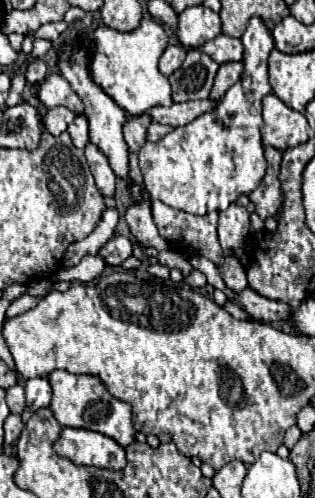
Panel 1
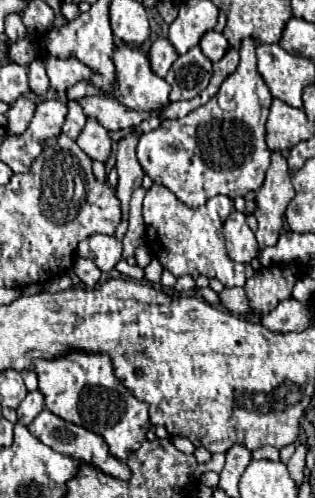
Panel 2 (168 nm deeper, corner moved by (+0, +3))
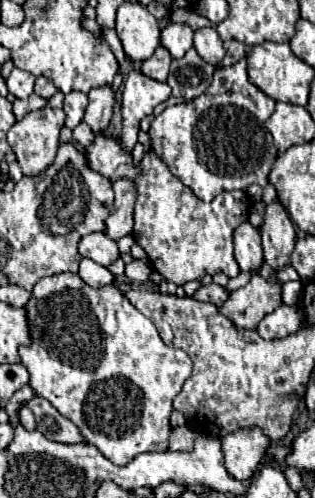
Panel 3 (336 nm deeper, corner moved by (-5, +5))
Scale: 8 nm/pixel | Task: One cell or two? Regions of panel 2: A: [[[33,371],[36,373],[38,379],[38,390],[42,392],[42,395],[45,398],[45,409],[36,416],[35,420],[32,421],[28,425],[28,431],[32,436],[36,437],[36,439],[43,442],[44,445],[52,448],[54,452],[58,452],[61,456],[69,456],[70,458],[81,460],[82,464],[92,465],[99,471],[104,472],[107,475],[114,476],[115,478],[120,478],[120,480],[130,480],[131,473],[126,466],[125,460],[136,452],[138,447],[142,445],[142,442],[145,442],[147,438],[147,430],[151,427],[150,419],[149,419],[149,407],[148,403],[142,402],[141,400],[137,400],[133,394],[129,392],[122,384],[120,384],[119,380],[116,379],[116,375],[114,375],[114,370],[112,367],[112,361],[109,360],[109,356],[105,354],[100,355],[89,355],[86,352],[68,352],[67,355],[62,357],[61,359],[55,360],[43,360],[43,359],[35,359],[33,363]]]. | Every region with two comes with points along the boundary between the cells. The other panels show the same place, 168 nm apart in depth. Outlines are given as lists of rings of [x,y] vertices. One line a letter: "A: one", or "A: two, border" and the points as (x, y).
A: two, border (45, 409), (47, 408), (63, 419), (97, 433), (107, 445), (108, 450), (124, 461)

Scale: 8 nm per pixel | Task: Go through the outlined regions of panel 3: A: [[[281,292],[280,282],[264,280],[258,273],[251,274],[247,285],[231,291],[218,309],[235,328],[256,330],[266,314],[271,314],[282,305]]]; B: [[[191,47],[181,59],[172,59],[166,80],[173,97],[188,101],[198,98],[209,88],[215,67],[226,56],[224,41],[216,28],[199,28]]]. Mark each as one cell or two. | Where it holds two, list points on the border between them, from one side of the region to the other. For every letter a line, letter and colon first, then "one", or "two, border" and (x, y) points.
A: one
B: two, border (194, 46), (194, 49), (214, 67)

